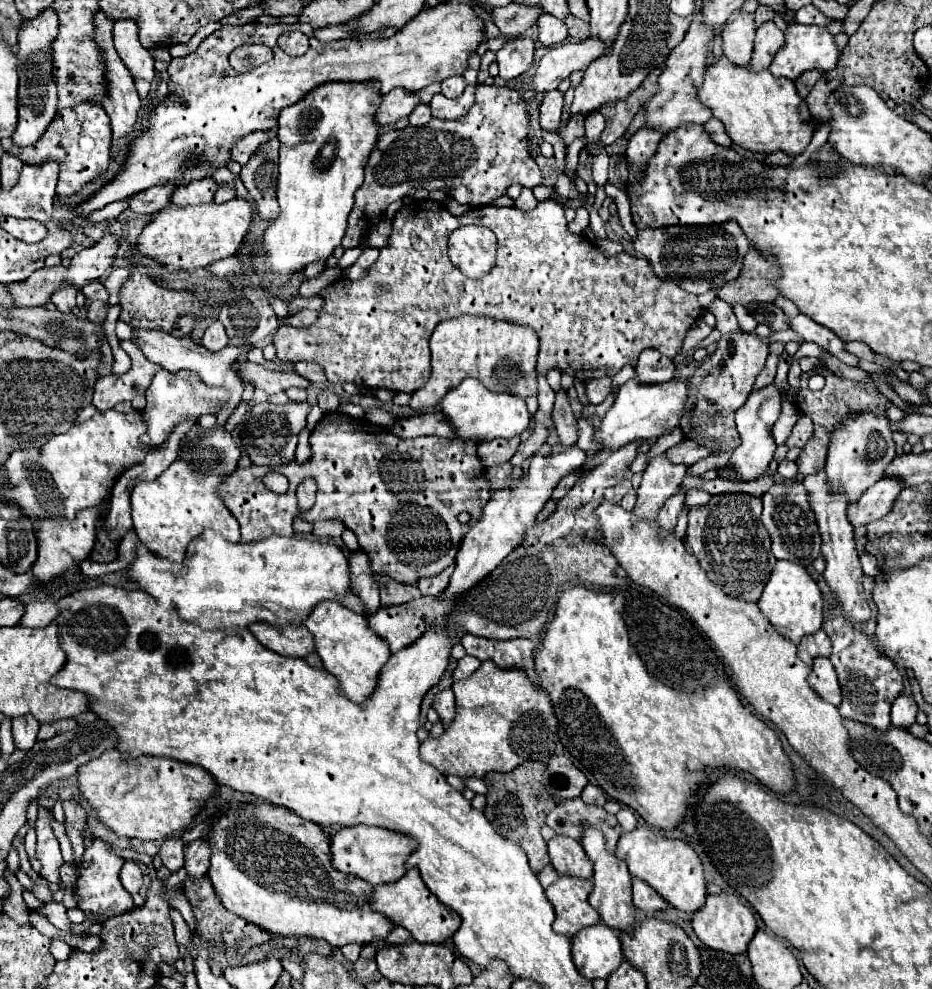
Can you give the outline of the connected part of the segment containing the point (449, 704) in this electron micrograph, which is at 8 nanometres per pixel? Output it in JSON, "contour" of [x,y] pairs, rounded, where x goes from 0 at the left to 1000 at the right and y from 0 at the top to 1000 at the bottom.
{"contour":[[[479,696],[468,702],[466,718],[470,720],[476,734],[481,734],[485,730],[485,726],[487,726],[487,700],[485,700],[485,696]]]}

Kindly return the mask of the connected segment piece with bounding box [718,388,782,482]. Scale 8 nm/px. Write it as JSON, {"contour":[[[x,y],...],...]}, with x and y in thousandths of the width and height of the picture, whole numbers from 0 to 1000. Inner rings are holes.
{"contour":[[[818,392],[813,396],[807,396],[798,408],[798,413],[794,413],[790,417],[790,433],[794,439],[794,451],[788,455],[783,467],[779,473],[775,473],[770,477],[773,483],[777,485],[794,485],[794,487],[805,487],[805,485],[813,485],[822,479],[830,455],[833,455],[833,447],[828,443],[828,429],[835,425],[837,419],[837,396],[835,392]]]}

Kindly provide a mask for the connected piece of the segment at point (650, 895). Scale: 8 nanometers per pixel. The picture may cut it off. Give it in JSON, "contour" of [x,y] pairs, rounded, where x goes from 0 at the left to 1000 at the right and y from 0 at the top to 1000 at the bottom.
{"contour":[[[678,888],[678,898],[680,898],[680,914],[682,918],[691,920],[691,922],[704,922],[704,920],[712,920],[717,916],[717,912],[702,902],[702,898],[697,894],[693,894],[687,888]]]}

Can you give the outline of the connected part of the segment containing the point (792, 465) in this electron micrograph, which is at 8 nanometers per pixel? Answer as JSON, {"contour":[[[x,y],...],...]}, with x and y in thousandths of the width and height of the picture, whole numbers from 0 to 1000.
{"contour":[[[841,464],[835,468],[834,477],[839,479],[841,483],[854,483],[856,475],[854,475],[854,467]]]}

